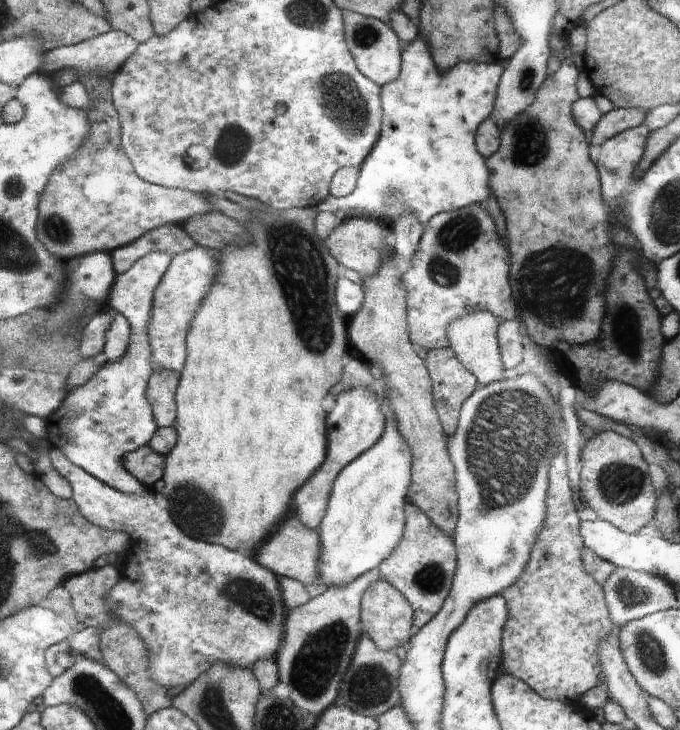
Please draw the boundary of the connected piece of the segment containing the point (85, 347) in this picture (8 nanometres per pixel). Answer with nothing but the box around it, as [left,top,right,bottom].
[80,308,116,358]

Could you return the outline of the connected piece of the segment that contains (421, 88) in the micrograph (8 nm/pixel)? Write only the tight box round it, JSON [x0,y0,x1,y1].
[320,35,505,225]

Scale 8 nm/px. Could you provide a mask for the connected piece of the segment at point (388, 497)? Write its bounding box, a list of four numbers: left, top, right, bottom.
[318,415,412,586]

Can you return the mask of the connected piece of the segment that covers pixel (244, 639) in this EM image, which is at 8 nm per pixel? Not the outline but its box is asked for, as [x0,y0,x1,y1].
[51,448,284,691]

